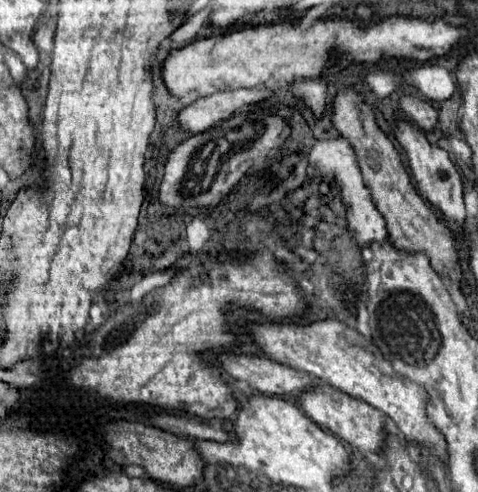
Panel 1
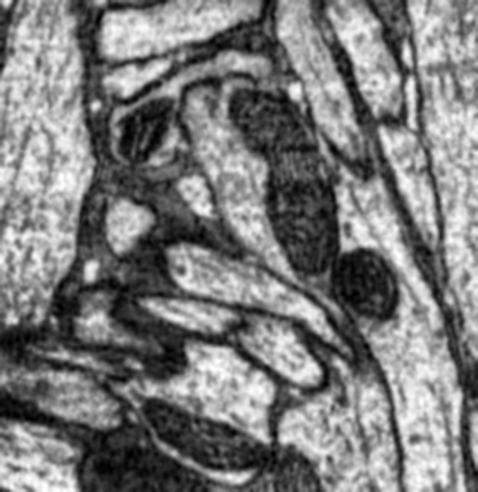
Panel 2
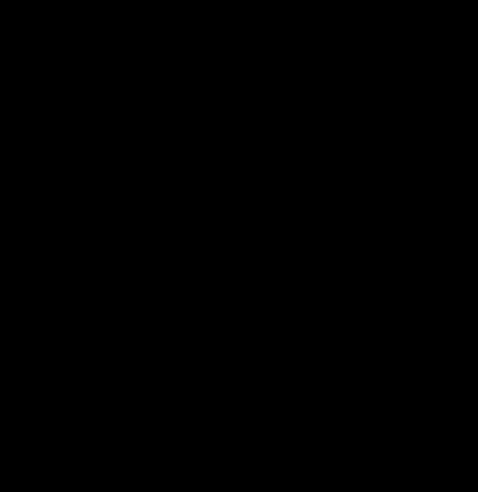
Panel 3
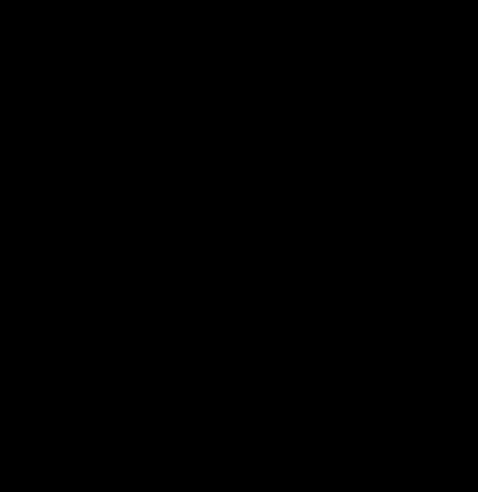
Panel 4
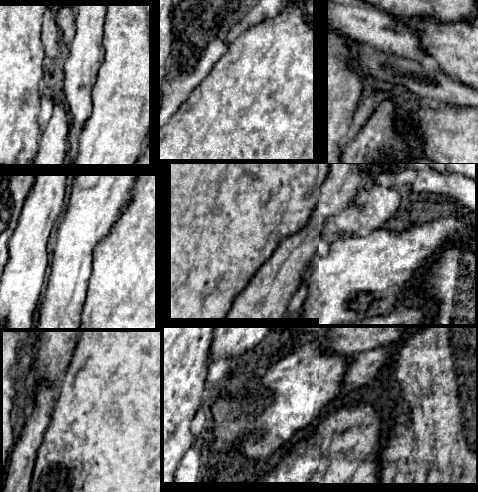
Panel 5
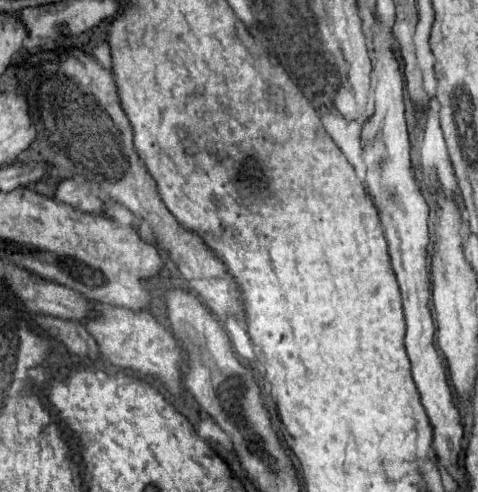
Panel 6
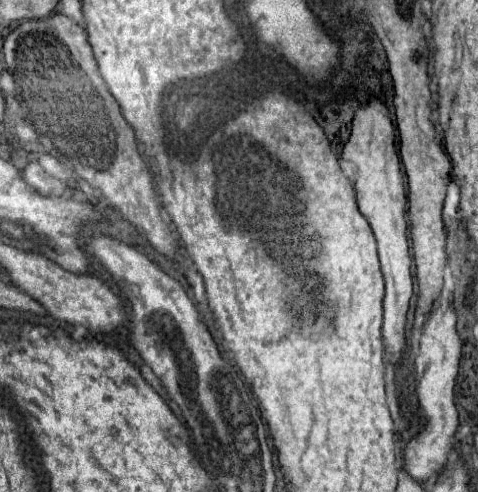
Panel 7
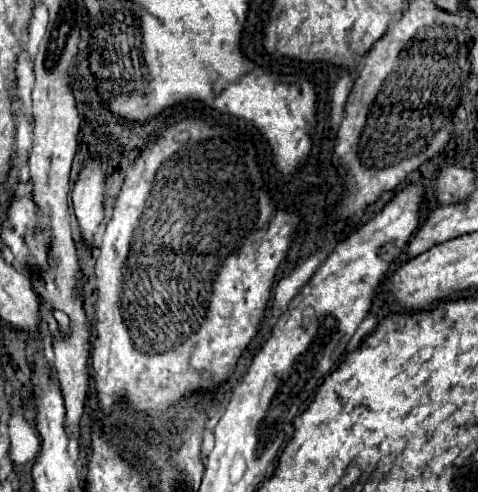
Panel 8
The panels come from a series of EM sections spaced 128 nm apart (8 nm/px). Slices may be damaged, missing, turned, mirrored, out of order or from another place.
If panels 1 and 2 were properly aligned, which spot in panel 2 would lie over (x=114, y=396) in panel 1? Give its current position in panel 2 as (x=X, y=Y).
(x=73, y=350)

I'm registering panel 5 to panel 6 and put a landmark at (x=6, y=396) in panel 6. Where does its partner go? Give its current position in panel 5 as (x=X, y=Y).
(x=463, y=411)

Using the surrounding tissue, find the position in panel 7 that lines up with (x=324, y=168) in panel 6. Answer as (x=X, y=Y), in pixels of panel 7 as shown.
(x=308, y=160)

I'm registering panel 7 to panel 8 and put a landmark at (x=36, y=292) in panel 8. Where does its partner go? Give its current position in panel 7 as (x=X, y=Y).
(x=441, y=292)

